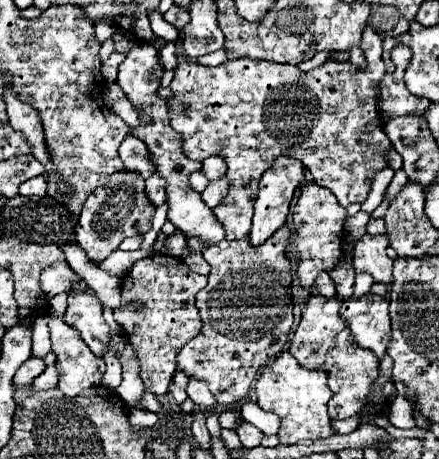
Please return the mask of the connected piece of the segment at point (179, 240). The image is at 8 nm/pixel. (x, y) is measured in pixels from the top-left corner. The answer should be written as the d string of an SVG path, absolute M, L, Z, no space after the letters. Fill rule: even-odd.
M175 232L167 238L165 254L173 256L173 258L183 258L183 250L185 250L185 236L181 232Z

